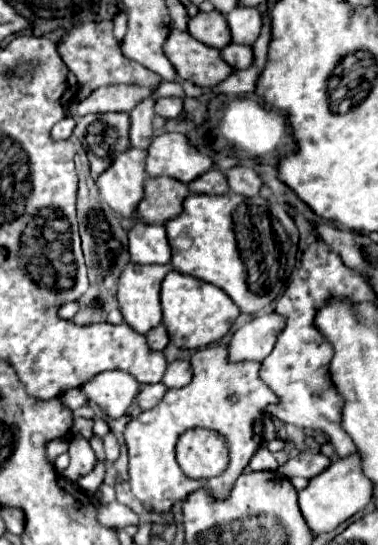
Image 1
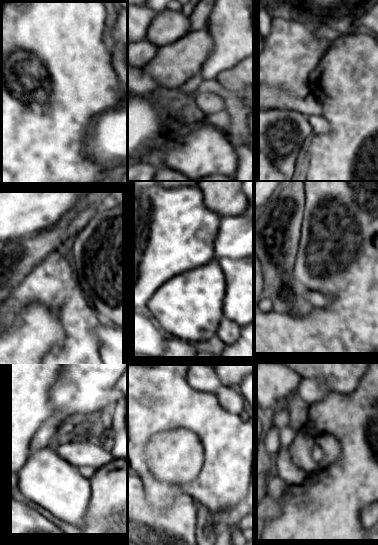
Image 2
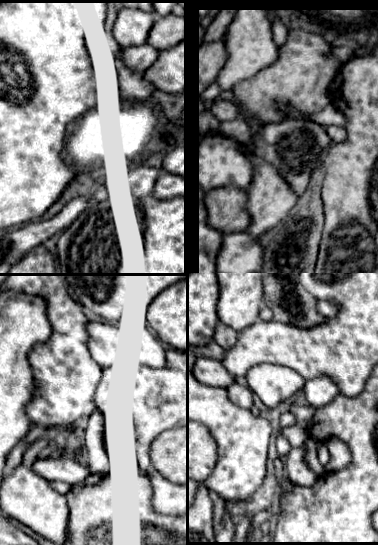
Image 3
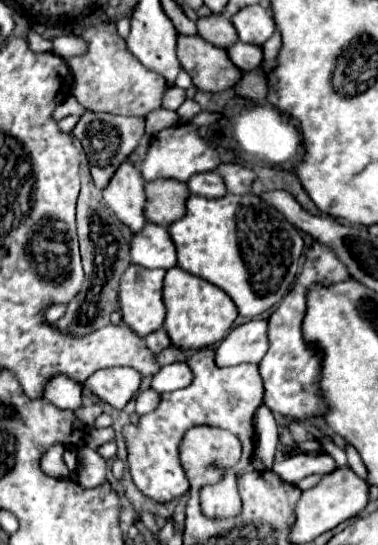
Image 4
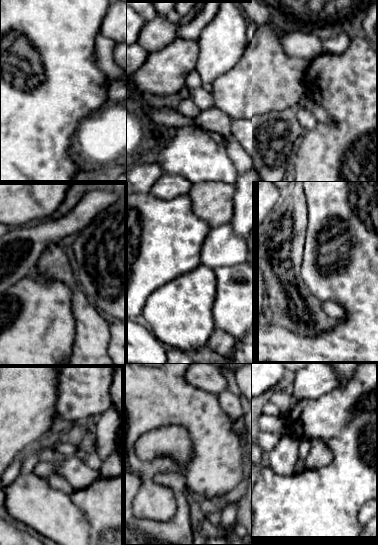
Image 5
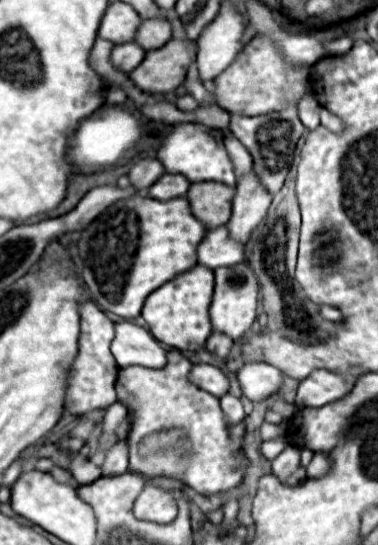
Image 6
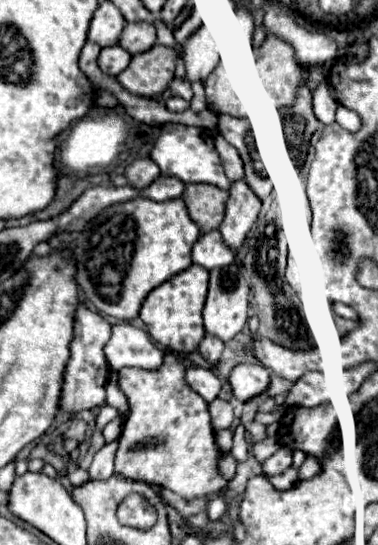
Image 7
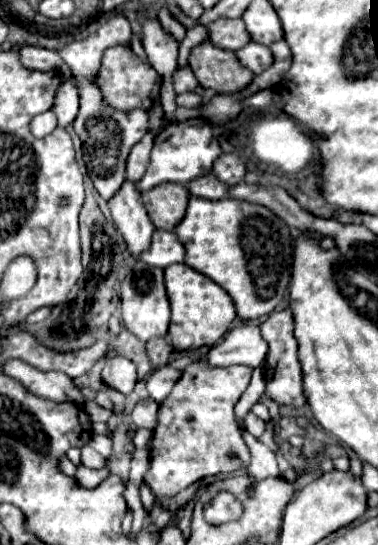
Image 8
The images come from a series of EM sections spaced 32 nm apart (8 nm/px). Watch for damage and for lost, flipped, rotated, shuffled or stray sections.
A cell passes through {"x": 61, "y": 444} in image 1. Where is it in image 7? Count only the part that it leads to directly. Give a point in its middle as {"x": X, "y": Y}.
{"x": 312, "y": 467}

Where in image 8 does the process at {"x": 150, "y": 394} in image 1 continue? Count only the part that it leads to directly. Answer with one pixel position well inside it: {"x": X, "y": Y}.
{"x": 144, "y": 416}

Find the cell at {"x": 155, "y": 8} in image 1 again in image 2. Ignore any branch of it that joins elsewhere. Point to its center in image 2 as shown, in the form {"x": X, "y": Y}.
{"x": 231, "y": 28}

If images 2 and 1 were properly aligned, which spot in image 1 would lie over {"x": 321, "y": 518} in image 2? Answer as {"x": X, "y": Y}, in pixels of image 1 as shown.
{"x": 61, "y": 525}

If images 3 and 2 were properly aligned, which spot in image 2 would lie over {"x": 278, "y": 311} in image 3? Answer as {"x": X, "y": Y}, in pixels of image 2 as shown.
{"x": 276, "y": 303}

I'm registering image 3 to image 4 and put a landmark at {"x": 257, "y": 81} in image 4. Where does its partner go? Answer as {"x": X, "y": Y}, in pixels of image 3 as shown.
{"x": 124, "y": 83}

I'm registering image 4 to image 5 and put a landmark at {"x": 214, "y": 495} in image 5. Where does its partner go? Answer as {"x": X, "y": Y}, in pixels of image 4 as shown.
{"x": 162, "y": 496}

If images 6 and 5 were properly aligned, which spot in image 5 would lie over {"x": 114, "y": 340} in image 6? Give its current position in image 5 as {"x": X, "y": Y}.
{"x": 111, "y": 342}

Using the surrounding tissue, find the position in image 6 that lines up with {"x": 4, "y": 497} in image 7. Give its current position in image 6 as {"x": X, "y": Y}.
{"x": 7, "y": 496}

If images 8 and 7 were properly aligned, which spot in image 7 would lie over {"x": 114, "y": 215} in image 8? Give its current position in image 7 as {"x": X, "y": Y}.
{"x": 254, "y": 217}

